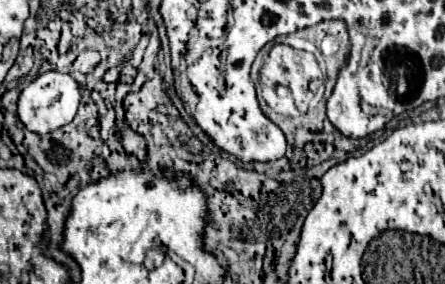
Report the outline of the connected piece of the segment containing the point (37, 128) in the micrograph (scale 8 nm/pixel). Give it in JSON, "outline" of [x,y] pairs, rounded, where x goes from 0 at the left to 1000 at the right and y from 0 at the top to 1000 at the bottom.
{"outline":[[[108,250],[49,320],[40,356],[40,412],[61,458],[99,475],[157,433],[175,391],[182,349],[182,310],[157,261]]]}

